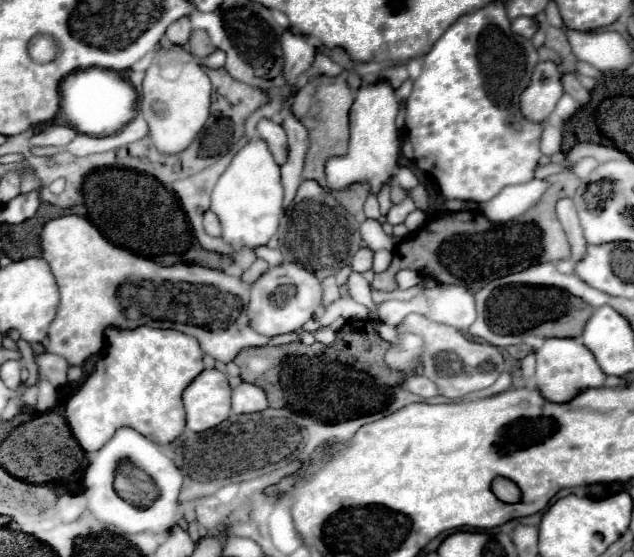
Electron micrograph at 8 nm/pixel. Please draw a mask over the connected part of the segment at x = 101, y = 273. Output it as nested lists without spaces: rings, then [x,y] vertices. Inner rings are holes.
[[[67,215],[49,221],[41,233],[41,249],[43,249],[43,259],[49,263],[61,291],[59,311],[55,321],[51,323],[49,341],[45,347],[49,353],[65,357],[71,365],[83,365],[85,359],[89,359],[91,355],[103,349],[107,327],[137,329],[141,325],[147,325],[159,329],[177,329],[181,333],[195,337],[203,353],[223,363],[233,361],[235,355],[245,347],[267,345],[267,337],[255,333],[247,323],[245,305],[249,303],[249,289],[243,285],[239,277],[207,269],[201,265],[177,263],[171,267],[163,267],[151,259],[137,257],[127,249],[111,245],[97,231],[97,227],[93,227],[85,217],[79,215]]]

